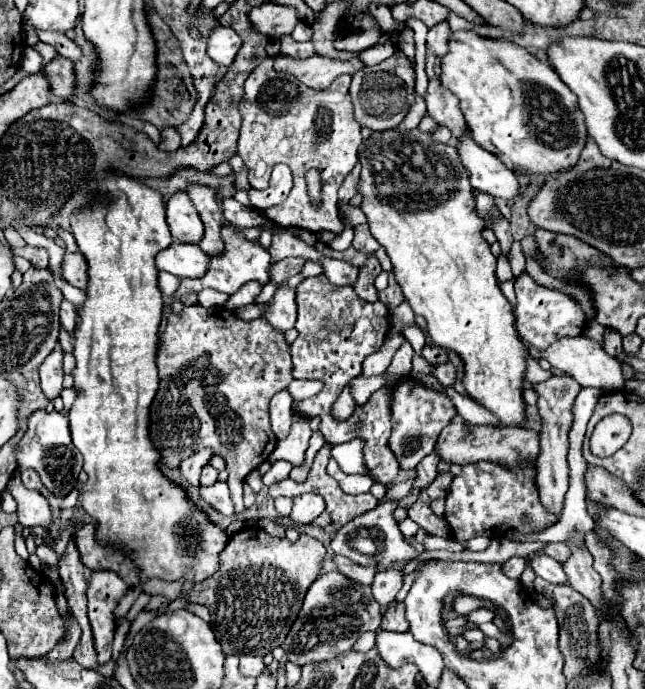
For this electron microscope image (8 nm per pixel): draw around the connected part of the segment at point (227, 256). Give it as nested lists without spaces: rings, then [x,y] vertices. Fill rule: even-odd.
[[[225,224],[223,230],[221,230],[221,236],[223,236],[223,242],[225,242],[225,252],[217,258],[211,258],[209,262],[209,270],[203,278],[199,280],[181,280],[181,286],[175,294],[175,298],[195,290],[203,290],[203,288],[213,288],[217,292],[223,292],[223,294],[235,294],[243,284],[255,280],[259,282],[261,286],[265,286],[269,282],[269,266],[271,266],[271,256],[269,252],[259,244],[259,242],[249,242],[245,240],[231,224]]]

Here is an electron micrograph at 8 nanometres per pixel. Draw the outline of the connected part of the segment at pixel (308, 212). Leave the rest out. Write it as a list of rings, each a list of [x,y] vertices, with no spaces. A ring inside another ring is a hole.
[[[263,64],[257,66],[245,82],[245,94],[239,102],[239,112],[243,116],[241,138],[239,138],[239,156],[243,158],[243,162],[249,168],[251,186],[257,190],[265,190],[269,186],[269,174],[271,174],[273,166],[279,162],[287,164],[293,174],[293,188],[291,188],[287,200],[277,204],[275,208],[265,210],[267,218],[271,222],[279,224],[281,228],[297,228],[299,226],[301,230],[309,230],[315,234],[325,232],[325,230],[333,232],[333,234],[341,234],[345,228],[341,214],[339,214],[339,206],[337,206],[337,190],[343,184],[343,180],[347,178],[347,174],[355,168],[357,150],[359,150],[359,144],[363,142],[361,126],[355,120],[353,102],[349,98],[349,84],[351,84],[351,76],[341,76],[341,78],[335,78],[327,90],[311,90],[305,84],[297,82],[297,78],[293,78],[291,74],[275,72],[273,68],[265,68]],[[311,168],[319,170],[319,176],[321,176],[319,208],[313,208],[313,202],[307,194],[305,172]]]

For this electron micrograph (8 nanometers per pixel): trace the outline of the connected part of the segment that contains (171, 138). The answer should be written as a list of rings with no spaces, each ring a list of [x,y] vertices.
[[[175,128],[163,130],[163,140],[161,140],[159,148],[165,150],[165,152],[173,152],[173,150],[179,150],[181,148],[181,136],[177,134]]]

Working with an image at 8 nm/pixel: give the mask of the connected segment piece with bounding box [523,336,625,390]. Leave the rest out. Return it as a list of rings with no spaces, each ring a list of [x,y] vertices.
[[[575,336],[575,338],[561,338],[559,342],[554,342],[545,351],[539,351],[533,346],[529,346],[527,342],[523,342],[523,346],[527,348],[527,352],[533,358],[545,359],[553,364],[559,372],[569,374],[571,378],[575,378],[581,386],[593,386],[593,388],[607,388],[607,390],[623,390],[625,380],[621,374],[621,366],[617,358],[611,358],[609,354],[605,354],[605,350],[601,348],[599,342],[585,338],[585,336]]]

